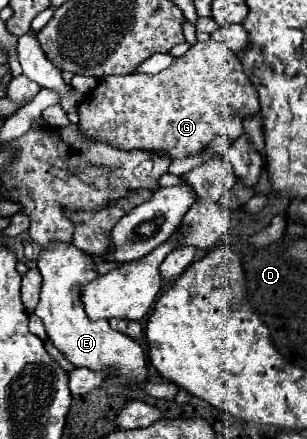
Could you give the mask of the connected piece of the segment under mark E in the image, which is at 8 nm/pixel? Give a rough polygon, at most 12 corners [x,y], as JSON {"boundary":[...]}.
{"boundary":[[51,241],[35,315],[77,367],[145,379],[143,349],[89,319],[81,301],[99,273],[71,243]]}

